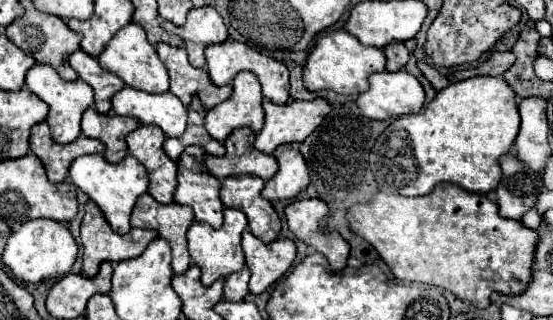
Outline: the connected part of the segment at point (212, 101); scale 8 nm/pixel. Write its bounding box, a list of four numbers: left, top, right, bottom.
[157,43,231,109]

